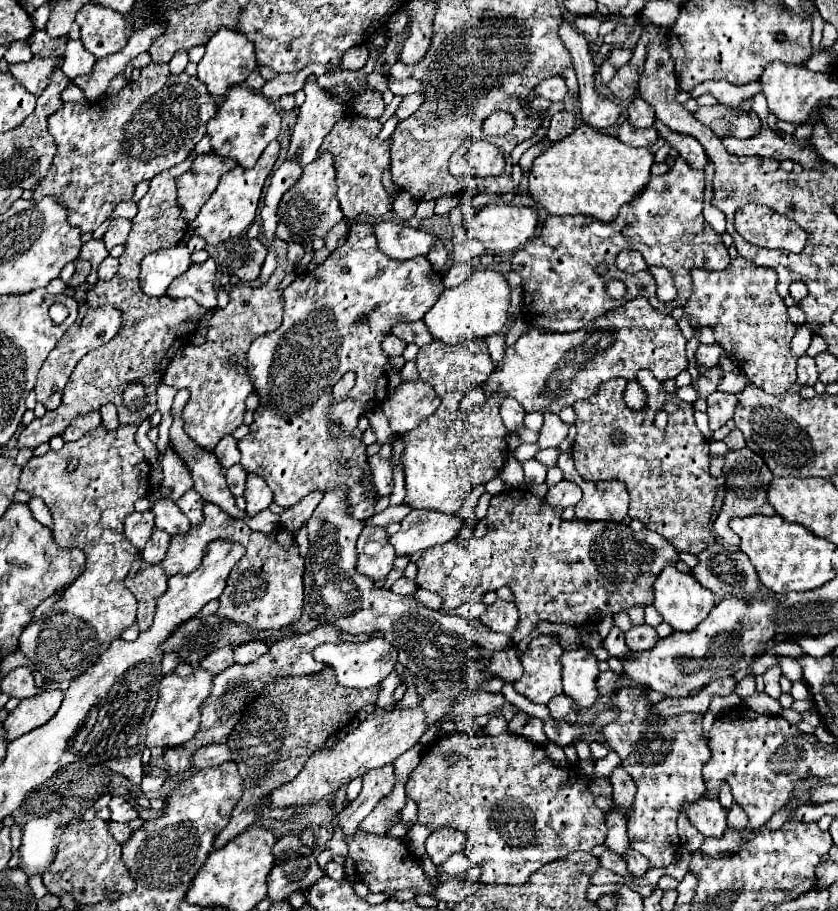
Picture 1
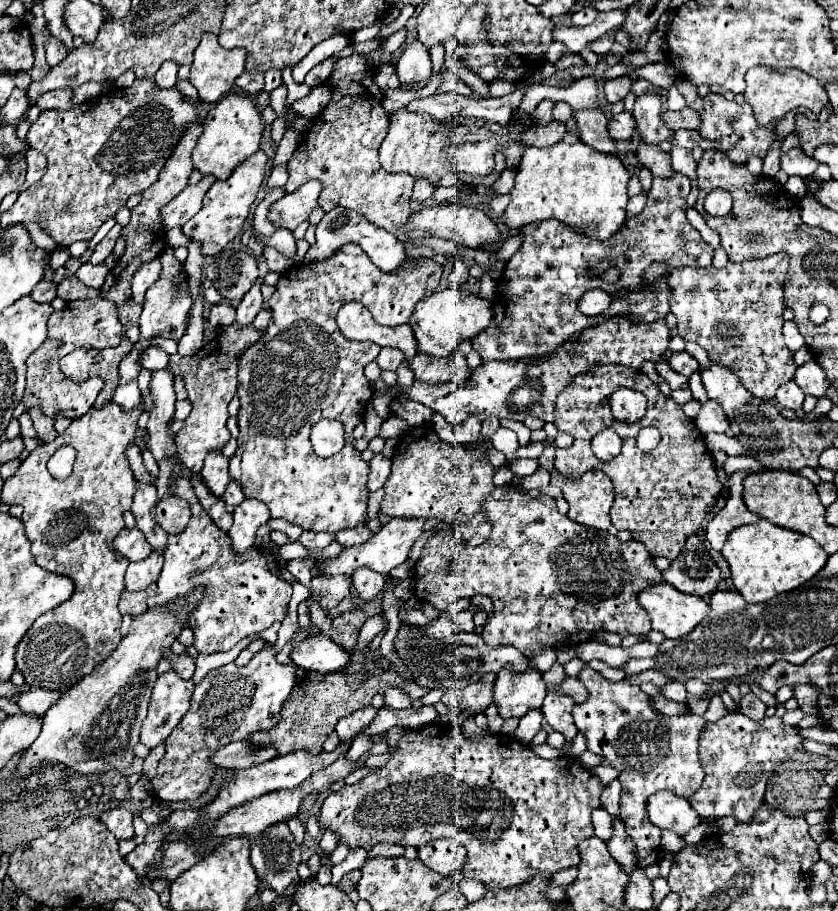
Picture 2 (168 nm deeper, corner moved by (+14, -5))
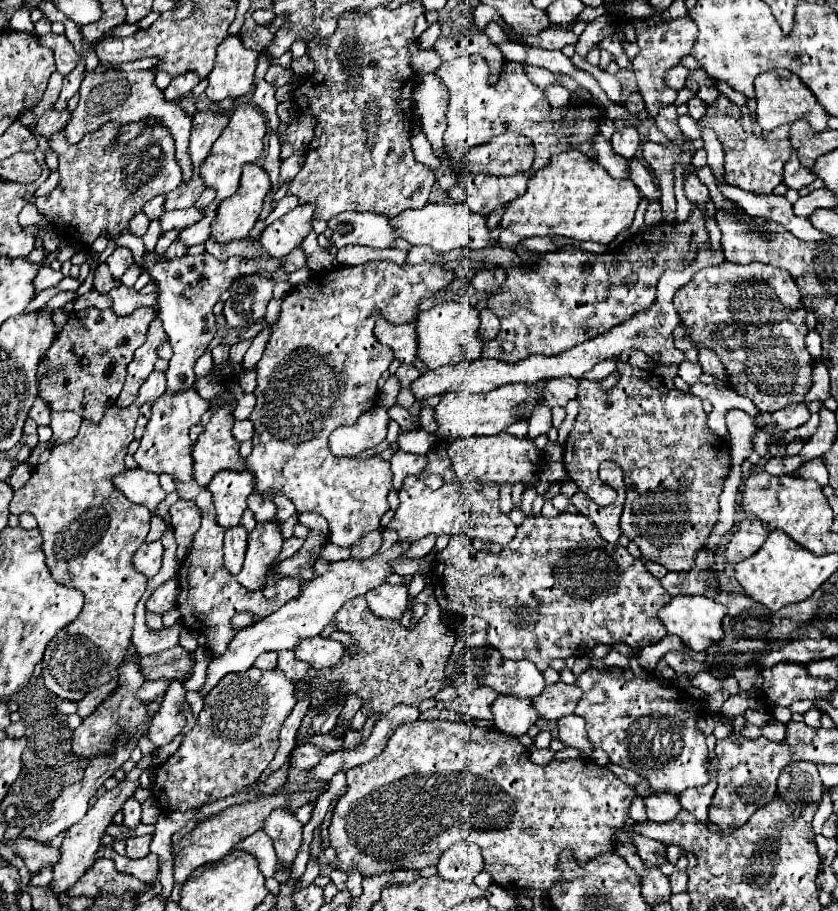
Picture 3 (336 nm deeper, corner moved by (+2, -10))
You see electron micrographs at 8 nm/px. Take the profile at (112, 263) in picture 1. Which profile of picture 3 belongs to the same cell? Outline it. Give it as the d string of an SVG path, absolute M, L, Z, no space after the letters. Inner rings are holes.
M101 263L101 265L95 269L95 281L93 281L95 291L99 291L99 293L109 293L109 291L111 291L113 287L117 287L117 285L121 285L121 283L115 281L115 279L111 277L109 267L107 267L105 263Z

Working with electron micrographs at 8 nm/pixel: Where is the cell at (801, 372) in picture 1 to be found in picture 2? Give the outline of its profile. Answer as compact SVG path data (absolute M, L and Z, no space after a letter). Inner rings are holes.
M789 380L785 382L779 390L777 390L777 402L783 406L783 408L791 408L791 410L799 410L803 406L803 390L797 386L797 382Z

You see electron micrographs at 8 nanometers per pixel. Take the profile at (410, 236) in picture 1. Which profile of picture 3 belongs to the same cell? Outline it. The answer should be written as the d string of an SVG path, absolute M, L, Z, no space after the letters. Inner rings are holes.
M341 213L333 217L327 227L333 231L335 247L365 245L373 249L385 249L397 237L387 217L375 213Z

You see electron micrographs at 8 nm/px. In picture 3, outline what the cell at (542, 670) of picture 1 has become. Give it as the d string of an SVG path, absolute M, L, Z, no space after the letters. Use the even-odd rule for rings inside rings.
M499 695L491 705L491 713L495 729L511 737L525 735L537 721L537 711L533 711L531 701L521 701L511 695Z

